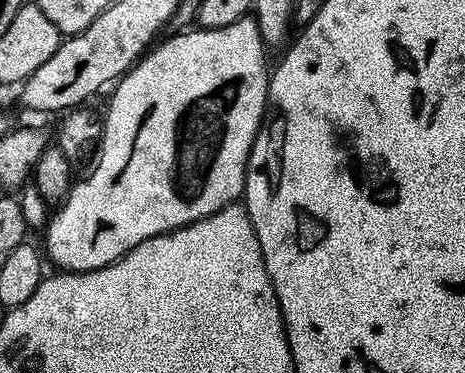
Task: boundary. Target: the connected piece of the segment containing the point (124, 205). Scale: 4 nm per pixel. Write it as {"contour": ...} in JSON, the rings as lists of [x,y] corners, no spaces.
{"contour":[[[253,18],[237,20],[232,26],[223,28],[199,27],[198,32],[186,32],[183,36],[170,36],[159,48],[151,47],[135,63],[134,67],[117,81],[118,89],[110,100],[110,109],[104,112],[102,125],[102,143],[96,153],[98,165],[83,180],[75,179],[69,192],[57,205],[56,211],[49,217],[46,225],[44,252],[55,264],[55,269],[63,273],[91,272],[97,268],[116,262],[126,252],[131,252],[137,244],[153,236],[162,236],[166,232],[174,232],[178,228],[188,226],[197,220],[208,218],[222,208],[235,203],[246,190],[246,166],[250,163],[250,151],[258,136],[259,128],[263,127],[264,117],[268,111],[268,67],[266,68],[267,49],[262,43],[262,35],[258,23]]]}

